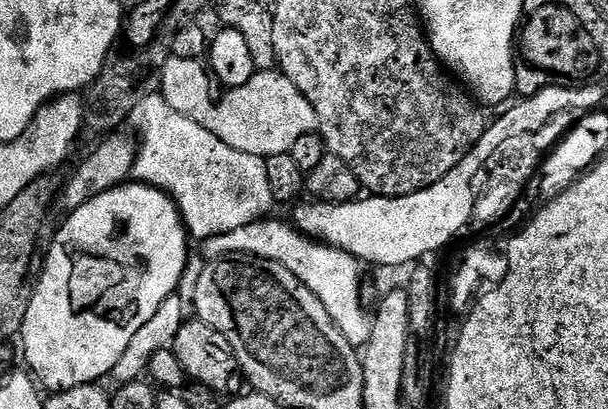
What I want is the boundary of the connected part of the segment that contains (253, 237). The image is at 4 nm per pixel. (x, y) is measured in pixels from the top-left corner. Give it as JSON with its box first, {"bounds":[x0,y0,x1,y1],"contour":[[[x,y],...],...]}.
{"bounds":[201,220,374,348],"contour":[[[263,220],[244,224],[244,228],[236,228],[236,232],[228,232],[220,236],[212,236],[201,243],[202,254],[206,260],[218,260],[223,256],[249,256],[251,258],[273,258],[284,264],[304,285],[313,292],[328,308],[332,320],[348,336],[348,340],[356,348],[365,347],[372,336],[374,319],[371,311],[362,307],[362,270],[359,262],[348,252],[335,246],[319,242],[295,228],[289,221],[270,222]]]}

